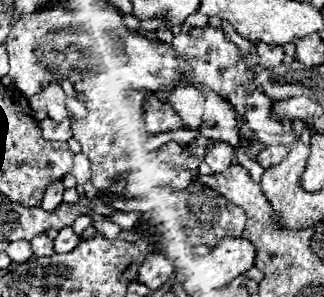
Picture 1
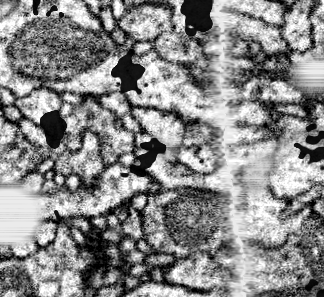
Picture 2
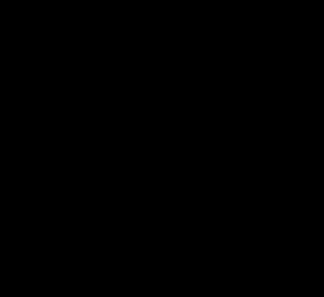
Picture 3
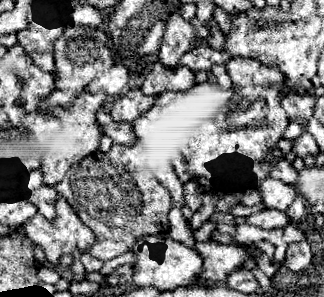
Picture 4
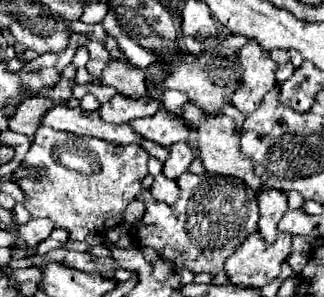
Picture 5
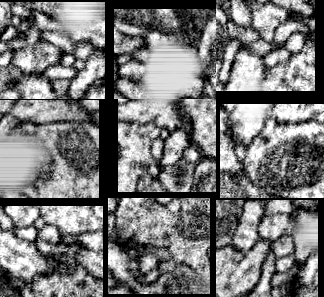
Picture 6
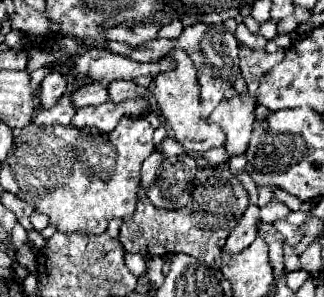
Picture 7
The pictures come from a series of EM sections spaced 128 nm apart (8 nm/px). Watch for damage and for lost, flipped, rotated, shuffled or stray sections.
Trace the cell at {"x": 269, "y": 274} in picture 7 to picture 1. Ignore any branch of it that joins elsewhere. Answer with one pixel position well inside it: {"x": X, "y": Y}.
{"x": 297, "y": 208}

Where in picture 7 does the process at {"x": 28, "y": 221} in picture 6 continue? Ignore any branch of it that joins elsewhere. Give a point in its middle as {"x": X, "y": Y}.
{"x": 18, "y": 207}

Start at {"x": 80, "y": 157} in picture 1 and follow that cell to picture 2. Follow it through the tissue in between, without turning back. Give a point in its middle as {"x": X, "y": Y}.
{"x": 87, "y": 163}

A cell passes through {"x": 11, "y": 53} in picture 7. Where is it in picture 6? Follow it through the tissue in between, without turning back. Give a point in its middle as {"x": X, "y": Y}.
{"x": 36, "y": 59}

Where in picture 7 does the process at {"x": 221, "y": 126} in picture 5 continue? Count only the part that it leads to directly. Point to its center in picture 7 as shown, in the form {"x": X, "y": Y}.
{"x": 178, "y": 92}

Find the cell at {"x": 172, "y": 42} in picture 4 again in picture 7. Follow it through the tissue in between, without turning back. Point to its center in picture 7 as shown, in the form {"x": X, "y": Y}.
{"x": 120, "y": 91}

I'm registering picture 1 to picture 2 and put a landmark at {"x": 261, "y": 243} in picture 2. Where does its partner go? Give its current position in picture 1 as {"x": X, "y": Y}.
{"x": 281, "y": 243}

